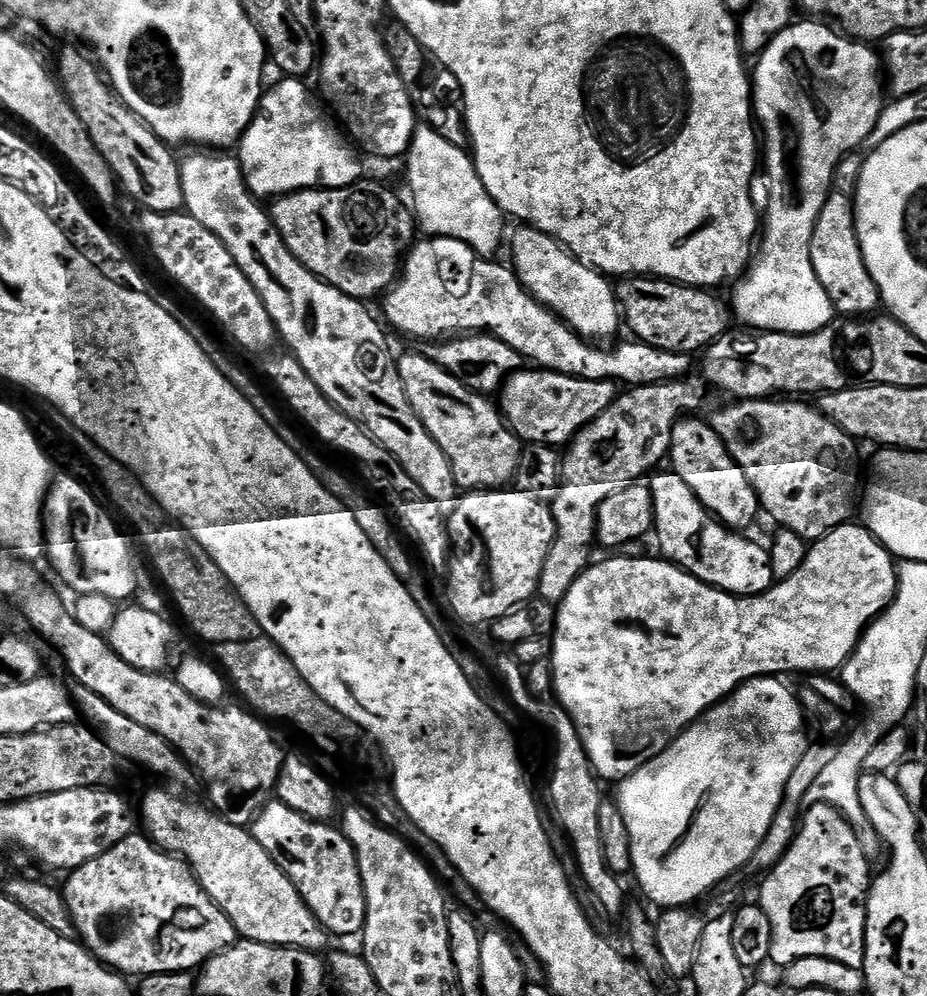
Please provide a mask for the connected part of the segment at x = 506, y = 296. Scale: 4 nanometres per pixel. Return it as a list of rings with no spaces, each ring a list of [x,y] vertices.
[[[433,236],[431,238],[420,238],[413,243],[412,247],[408,249],[402,261],[402,275],[397,279],[396,283],[388,289],[384,300],[384,316],[383,319],[393,324],[400,332],[405,332],[408,336],[413,336],[416,340],[424,340],[423,342],[439,342],[445,338],[455,338],[465,334],[487,334],[496,336],[502,342],[506,342],[506,346],[510,346],[514,350],[518,350],[518,354],[524,357],[525,361],[534,363],[533,365],[539,366],[541,369],[549,372],[561,372],[567,376],[573,376],[579,380],[614,380],[624,386],[635,386],[637,384],[657,384],[663,380],[678,380],[689,375],[688,360],[689,357],[682,352],[667,352],[664,349],[656,349],[652,345],[644,344],[643,341],[628,338],[625,344],[620,344],[617,348],[604,348],[608,346],[597,346],[595,343],[589,342],[583,336],[579,336],[575,330],[571,328],[567,322],[560,319],[555,312],[545,308],[543,304],[536,301],[520,284],[515,271],[507,263],[495,264],[497,261],[492,258],[481,258],[477,256],[476,251],[470,245],[461,240],[454,238],[446,238],[445,236]]]

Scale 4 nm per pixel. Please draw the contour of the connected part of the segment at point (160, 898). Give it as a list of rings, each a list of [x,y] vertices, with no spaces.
[[[133,834],[127,836],[122,842],[115,844],[113,848],[108,848],[102,854],[95,856],[94,859],[86,861],[80,868],[71,869],[67,876],[68,881],[65,882],[64,888],[62,884],[62,904],[71,916],[71,923],[74,925],[75,931],[80,931],[79,939],[99,963],[107,964],[108,967],[116,969],[125,977],[143,978],[150,974],[192,972],[199,969],[211,956],[217,956],[223,948],[228,948],[237,943],[236,927],[232,925],[230,918],[226,918],[224,911],[208,897],[206,890],[202,890],[202,886],[196,880],[191,868],[179,856],[173,856],[164,852],[161,848],[157,848],[147,835]]]

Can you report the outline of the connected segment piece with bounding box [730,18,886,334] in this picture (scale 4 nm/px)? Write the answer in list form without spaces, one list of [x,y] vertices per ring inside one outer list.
[[[804,18],[804,21],[789,24],[782,34],[770,42],[765,52],[761,52],[755,61],[754,79],[752,80],[752,102],[754,105],[754,120],[762,133],[762,168],[768,171],[768,209],[762,212],[762,239],[758,244],[758,251],[749,263],[748,271],[735,281],[731,289],[732,300],[730,308],[737,321],[741,320],[743,327],[748,330],[761,332],[789,332],[790,334],[810,334],[822,330],[834,319],[834,309],[830,302],[830,294],[822,290],[822,282],[818,282],[818,274],[814,274],[814,262],[810,262],[810,238],[814,238],[814,222],[818,222],[818,214],[822,206],[826,206],[828,193],[833,191],[832,179],[838,162],[846,153],[857,151],[863,145],[866,134],[874,130],[874,122],[882,114],[886,103],[886,84],[882,79],[882,60],[877,49],[867,43],[849,38],[843,31],[837,30],[831,23],[821,22],[816,18]]]

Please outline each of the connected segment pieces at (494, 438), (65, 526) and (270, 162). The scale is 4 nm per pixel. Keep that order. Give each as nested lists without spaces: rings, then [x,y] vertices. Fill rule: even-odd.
[[[427,354],[399,357],[400,381],[410,406],[438,442],[452,467],[457,489],[500,490],[520,467],[522,441],[508,426],[499,407],[487,395],[466,387],[460,379],[438,366]]]
[[[59,476],[51,481],[42,513],[46,560],[56,567],[57,574],[76,594],[105,595],[115,602],[131,601],[128,599],[136,592],[136,560],[132,557],[132,548],[127,538],[116,529],[107,510],[74,477]]]
[[[284,78],[281,81],[273,88],[271,85],[261,96],[256,117],[238,141],[240,169],[244,171],[253,196],[279,198],[306,188],[352,187],[363,177],[360,176],[364,172],[360,165],[361,153],[333,123],[318,100],[316,105],[303,79]]]

